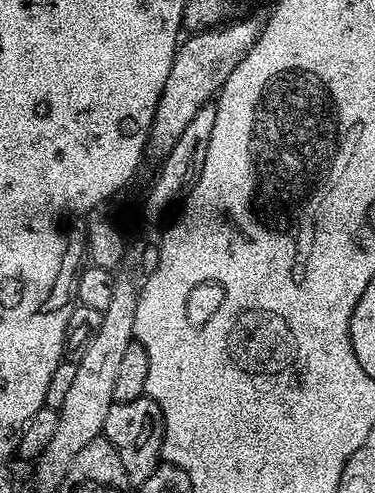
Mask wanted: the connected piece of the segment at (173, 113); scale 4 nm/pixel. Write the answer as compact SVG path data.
M242 16L224 26L212 30L199 30L190 33L177 47L177 55L173 57L171 72L167 72L167 84L163 84L163 92L159 96L159 104L155 108L155 116L151 120L147 154L151 159L160 160L175 148L181 135L191 124L192 118L199 108L210 105L220 94L223 84L227 84L227 76L239 68L239 60L251 52L261 35L262 23L256 22L253 16Z

